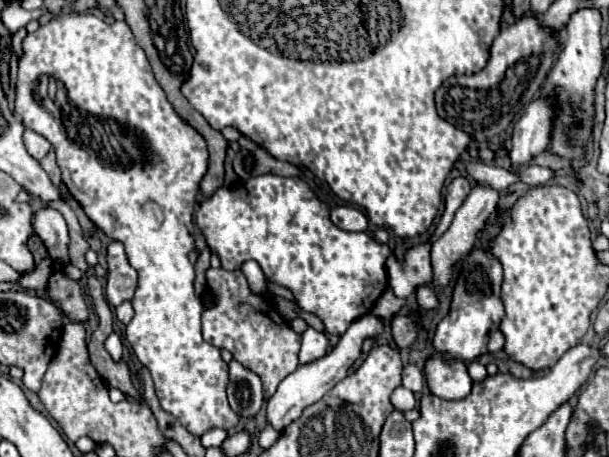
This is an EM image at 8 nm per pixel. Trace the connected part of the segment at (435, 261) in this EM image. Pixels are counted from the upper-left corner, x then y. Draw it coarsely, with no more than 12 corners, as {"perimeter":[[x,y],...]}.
{"perimeter":[[475,183],[449,229],[433,243],[437,289],[473,249],[499,193]]}

